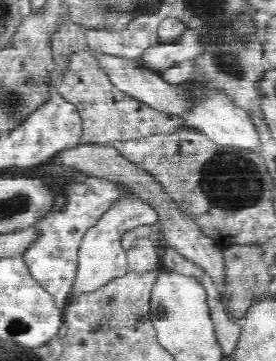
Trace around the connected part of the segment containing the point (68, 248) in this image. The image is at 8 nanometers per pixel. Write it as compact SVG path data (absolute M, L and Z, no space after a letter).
M100 178L65 183L68 199L66 210L53 212L36 224L37 228L42 229L42 236L24 253L30 274L53 297L55 306L62 309L70 302L68 298L75 279L76 259L83 234L96 225L117 197L127 194L121 185Z

